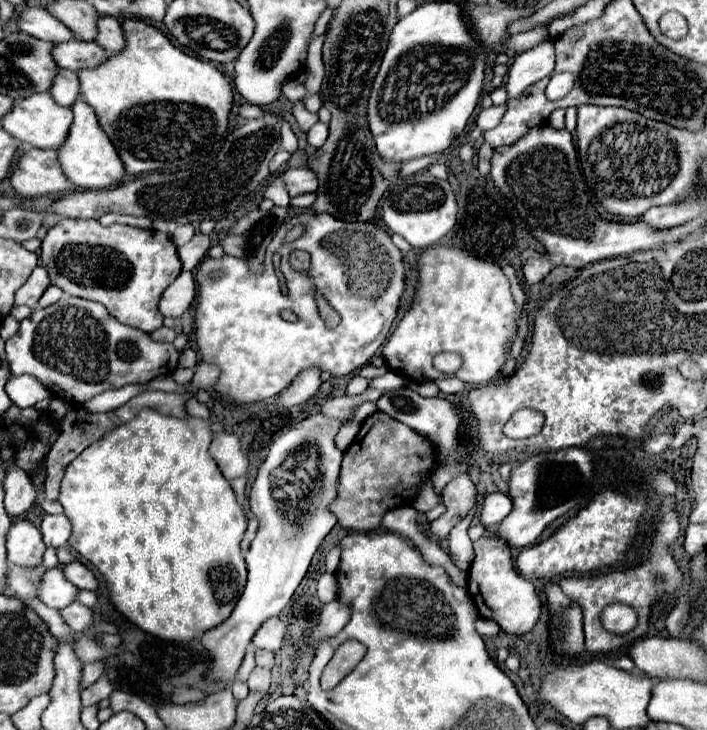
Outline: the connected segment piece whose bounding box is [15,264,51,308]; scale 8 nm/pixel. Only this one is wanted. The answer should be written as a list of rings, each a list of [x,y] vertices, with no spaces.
[[[39,264],[39,266],[33,270],[33,274],[29,276],[29,280],[17,290],[17,294],[15,294],[15,304],[17,304],[17,306],[19,306],[19,304],[27,304],[27,306],[35,308],[37,302],[39,302],[39,298],[43,296],[43,292],[47,290],[49,284],[51,284],[49,274],[47,274],[47,270]]]

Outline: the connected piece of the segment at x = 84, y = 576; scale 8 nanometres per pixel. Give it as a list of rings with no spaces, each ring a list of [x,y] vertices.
[[[71,562],[71,564],[65,564],[63,568],[67,580],[71,580],[77,588],[81,590],[97,590],[99,588],[99,582],[97,578],[93,576],[93,572],[89,568],[85,568],[81,562]]]

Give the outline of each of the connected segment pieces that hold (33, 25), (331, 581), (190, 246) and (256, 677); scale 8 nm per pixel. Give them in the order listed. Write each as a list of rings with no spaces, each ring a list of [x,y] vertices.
[[[25,8],[19,16],[19,28],[39,40],[49,40],[53,44],[61,44],[73,38],[73,32],[45,8]]]
[[[323,574],[317,582],[317,598],[321,602],[331,602],[335,600],[337,596],[337,582],[335,582],[335,576],[333,574]]]
[[[195,234],[191,242],[187,242],[183,248],[179,248],[179,258],[183,262],[183,270],[193,270],[211,248],[211,238],[205,234]]]
[[[256,666],[247,680],[247,685],[250,691],[257,691],[263,695],[267,695],[270,686],[270,680],[271,673],[264,668]]]

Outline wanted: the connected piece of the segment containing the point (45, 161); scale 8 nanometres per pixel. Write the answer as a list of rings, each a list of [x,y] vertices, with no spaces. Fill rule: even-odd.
[[[39,148],[23,154],[17,170],[11,174],[11,184],[21,198],[63,196],[73,188],[61,170],[57,152]]]

